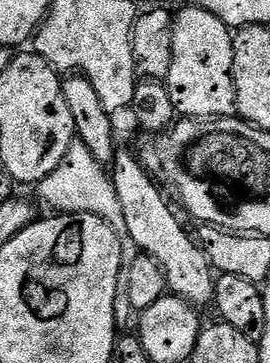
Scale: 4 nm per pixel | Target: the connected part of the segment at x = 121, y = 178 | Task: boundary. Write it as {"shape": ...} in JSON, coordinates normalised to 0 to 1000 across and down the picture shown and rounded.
{"shape":[[[441,413],[422,430],[415,490],[430,543],[444,543],[444,576],[459,576],[459,620],[474,620],[489,664],[504,664],[515,694],[556,702],[600,733],[600,749],[615,758],[615,788],[641,810],[693,835],[774,837],[793,818],[800,749],[778,733],[748,683],[711,656],[707,639],[700,647],[674,628],[670,609],[644,595],[644,581],[630,573],[633,551],[600,540],[604,518],[578,501],[544,452],[530,441],[526,449],[481,416]]]}

